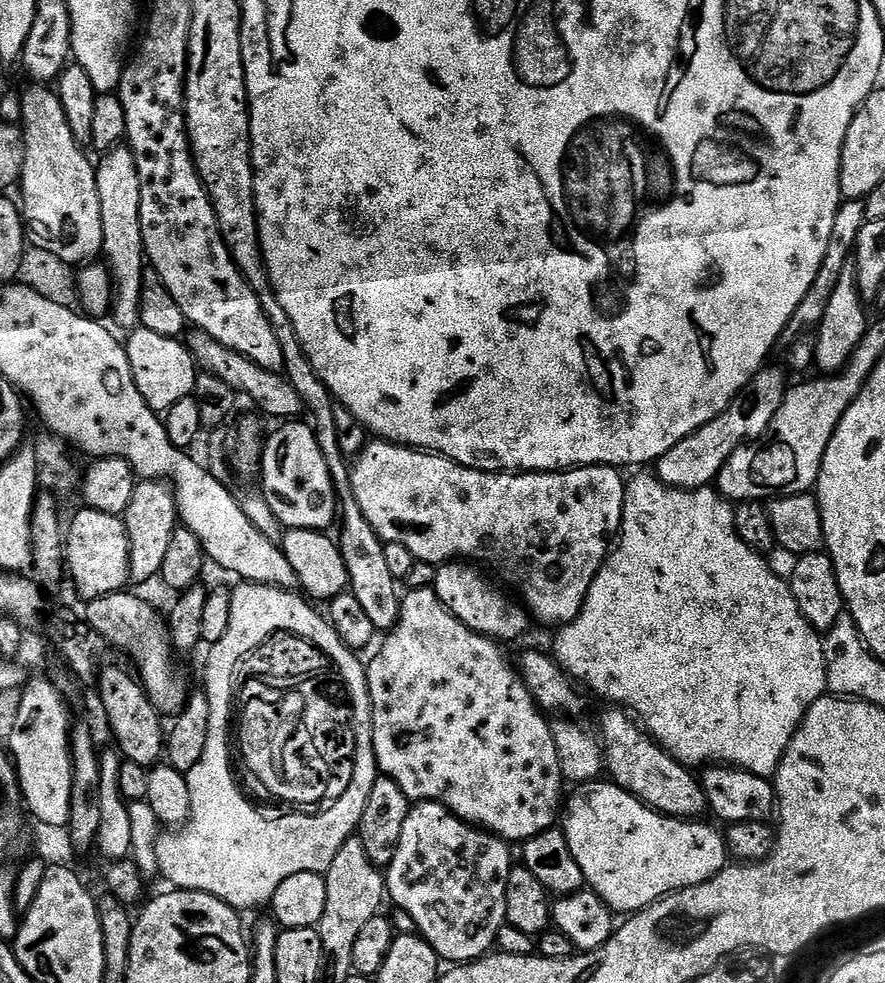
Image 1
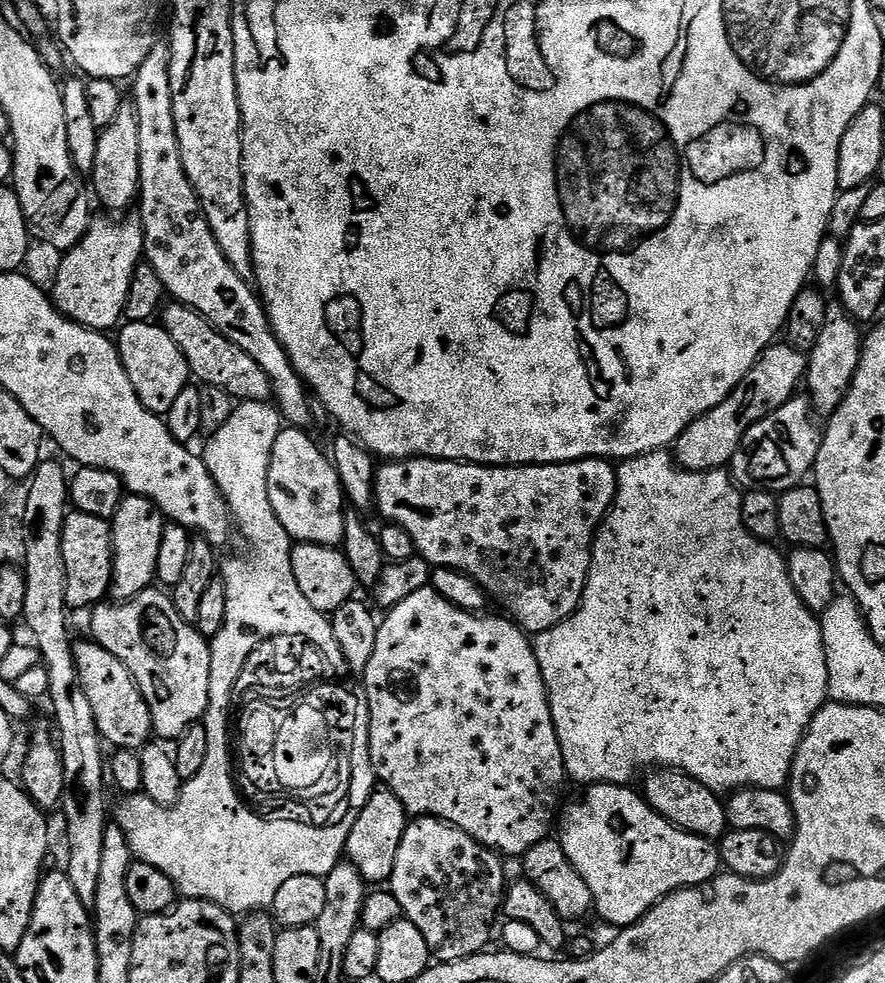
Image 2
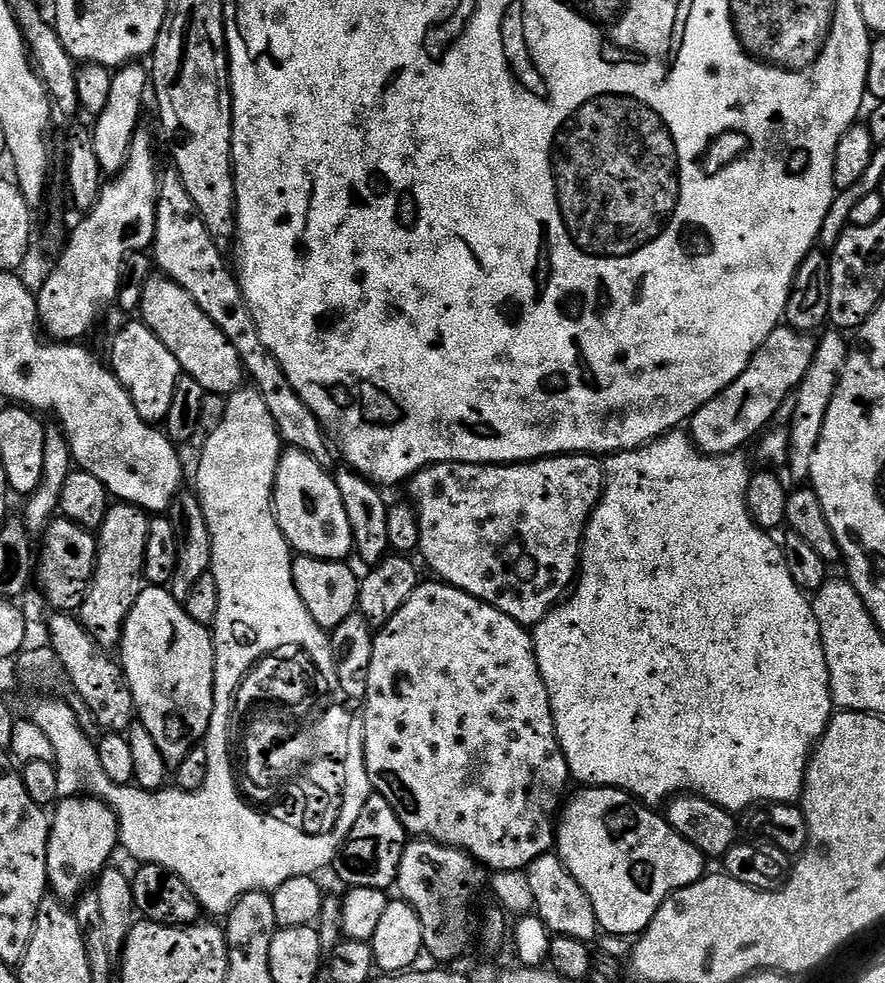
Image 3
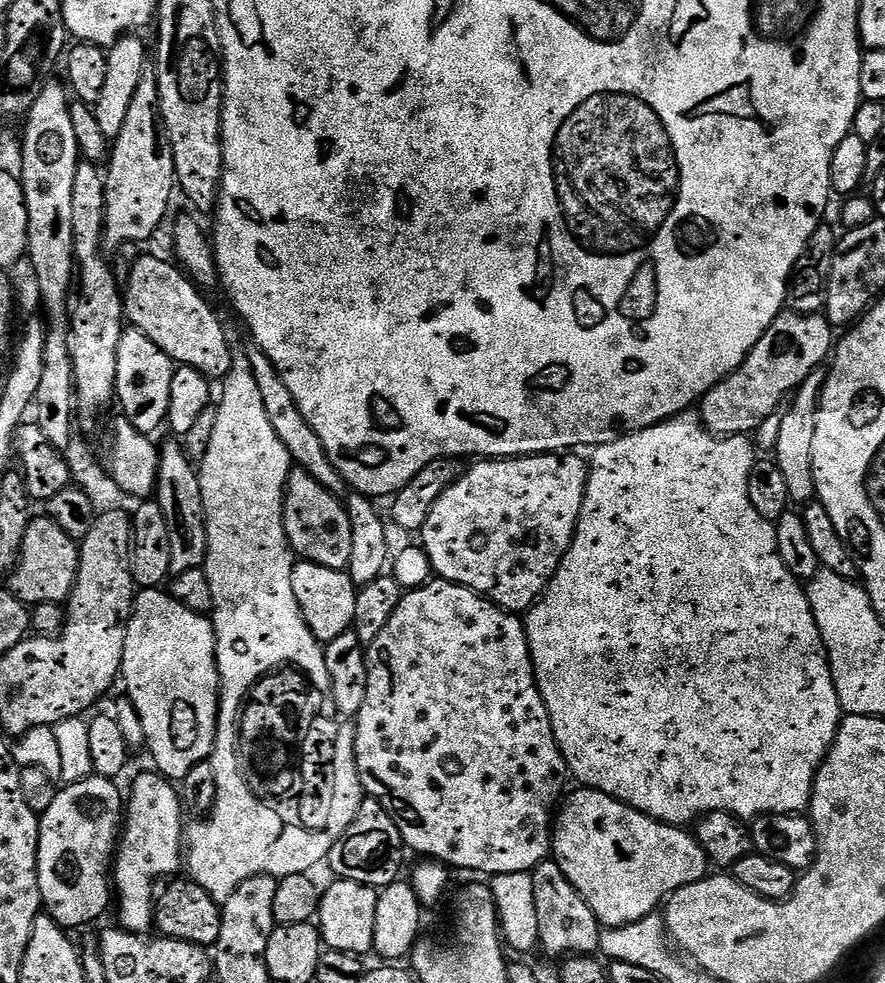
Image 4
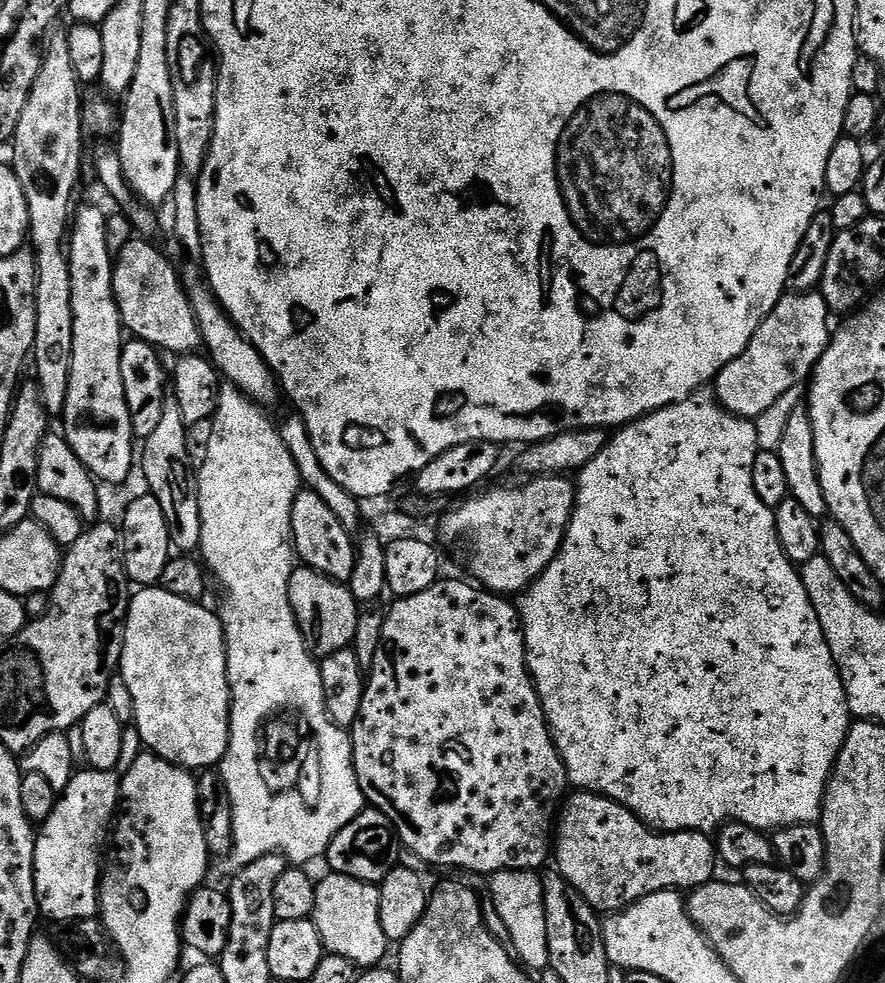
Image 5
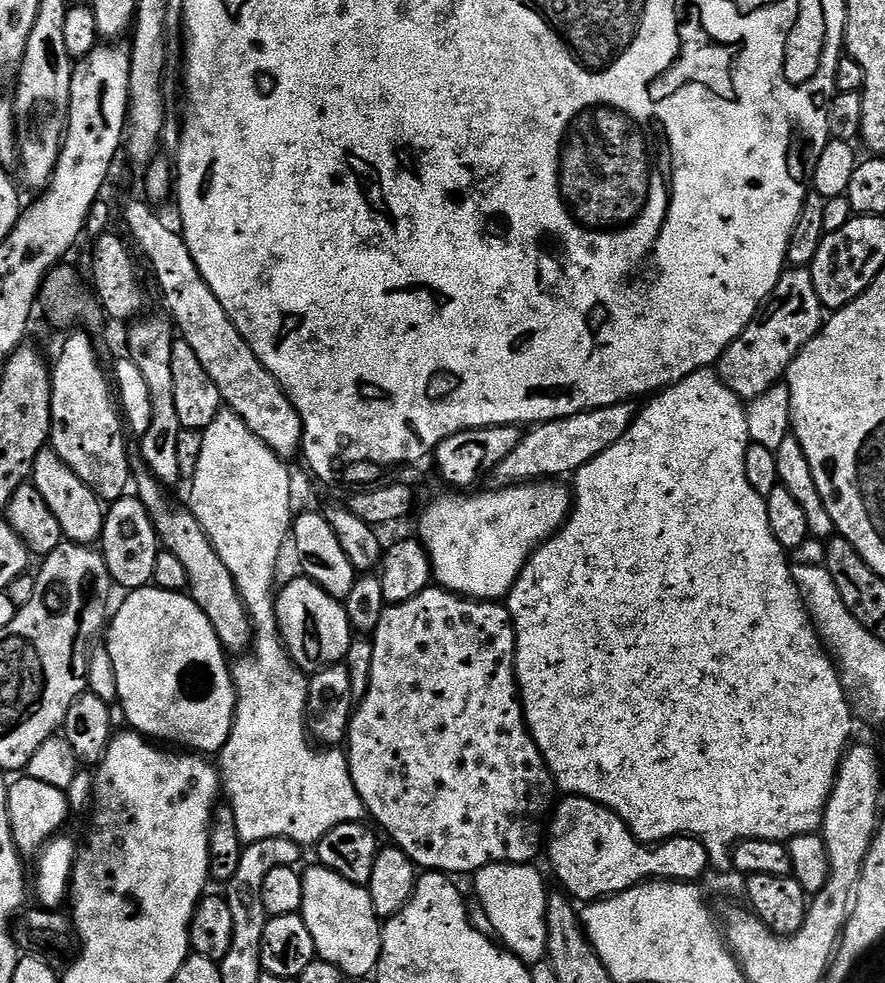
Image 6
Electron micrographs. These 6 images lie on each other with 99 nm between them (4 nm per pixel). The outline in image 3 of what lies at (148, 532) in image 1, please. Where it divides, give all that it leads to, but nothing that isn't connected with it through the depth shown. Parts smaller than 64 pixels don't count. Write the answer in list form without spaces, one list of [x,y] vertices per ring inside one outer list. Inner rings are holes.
[[[116,502],[109,507],[98,530],[96,569],[92,572],[84,604],[78,609],[78,619],[101,649],[115,649],[119,645],[120,634],[128,622],[128,612],[146,587],[144,559],[149,519],[149,513],[136,504]]]

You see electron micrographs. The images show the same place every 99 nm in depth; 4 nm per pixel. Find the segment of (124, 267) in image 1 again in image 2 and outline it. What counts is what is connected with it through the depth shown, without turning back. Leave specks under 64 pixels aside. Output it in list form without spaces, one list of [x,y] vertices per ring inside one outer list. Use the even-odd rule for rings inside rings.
[[[130,102],[121,103],[120,109],[117,112],[117,117],[114,118],[114,122],[110,122],[110,126],[106,126],[105,128],[100,129],[100,137],[98,138],[98,155],[94,158],[94,170],[90,173],[90,188],[94,193],[95,199],[96,196],[101,200],[102,203],[105,204],[106,207],[109,208],[109,213],[112,214],[120,214],[125,210],[123,208],[133,207],[134,201],[137,199],[139,190],[140,190],[140,155],[138,154],[138,114],[136,113],[136,107]]]

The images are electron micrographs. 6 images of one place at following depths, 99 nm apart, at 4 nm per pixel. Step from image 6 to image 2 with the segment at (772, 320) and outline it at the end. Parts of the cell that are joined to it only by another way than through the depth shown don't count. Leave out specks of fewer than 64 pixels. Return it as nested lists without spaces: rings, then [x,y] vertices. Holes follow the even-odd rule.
[[[776,342],[765,348],[760,359],[744,375],[742,382],[738,382],[738,386],[727,398],[722,402],[718,402],[718,406],[714,406],[714,410],[710,410],[705,416],[700,416],[690,426],[686,426],[686,430],[682,430],[682,434],[677,438],[674,445],[674,459],[676,463],[681,468],[685,468],[691,472],[714,472],[731,465],[734,454],[736,453],[736,447],[742,442],[746,430],[750,430],[750,426],[754,426],[759,420],[766,418],[774,410],[778,410],[778,406],[782,406],[789,399],[795,397],[798,392],[796,387],[799,384],[801,387],[807,371],[807,355],[799,352],[791,344]]]

